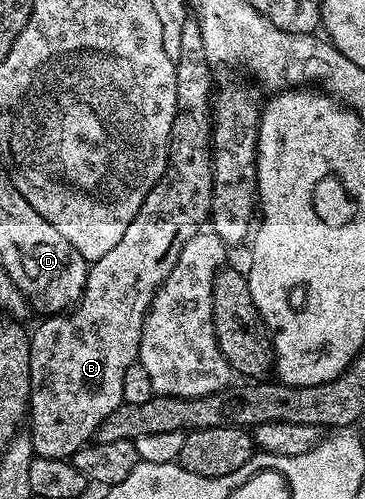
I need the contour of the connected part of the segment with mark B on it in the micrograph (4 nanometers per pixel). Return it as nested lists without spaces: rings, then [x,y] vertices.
[[[194,19],[186,20],[182,23],[182,51],[179,59],[176,60],[176,78],[178,79],[178,103],[176,104],[176,118],[174,119],[174,127],[170,131],[170,143],[168,144],[168,166],[162,175],[162,179],[150,191],[150,195],[146,195],[146,199],[142,203],[142,207],[138,211],[138,215],[134,215],[134,219],[130,223],[130,227],[126,227],[122,239],[118,239],[118,243],[111,249],[106,251],[106,255],[102,255],[102,259],[91,262],[88,266],[88,278],[86,279],[86,287],[84,294],[75,306],[65,312],[55,315],[48,315],[43,318],[44,322],[32,329],[30,333],[31,341],[29,343],[29,359],[30,359],[30,379],[32,380],[32,396],[30,404],[30,423],[32,421],[32,429],[30,428],[30,436],[32,439],[32,451],[37,457],[59,457],[61,459],[71,459],[78,450],[84,448],[95,438],[98,427],[110,414],[116,410],[119,405],[125,404],[123,399],[122,387],[125,378],[126,369],[138,361],[140,356],[140,344],[142,343],[142,329],[146,323],[146,315],[152,306],[154,295],[162,287],[162,283],[170,275],[170,271],[174,271],[174,263],[178,263],[178,255],[182,251],[182,247],[186,244],[195,233],[201,232],[200,225],[209,220],[212,212],[212,102],[214,100],[214,84],[212,85],[212,69],[208,52],[204,50],[202,43],[202,35],[200,34],[200,25]]]

